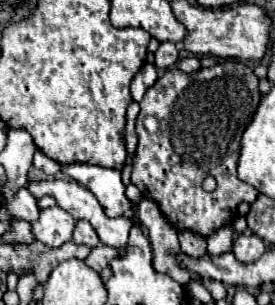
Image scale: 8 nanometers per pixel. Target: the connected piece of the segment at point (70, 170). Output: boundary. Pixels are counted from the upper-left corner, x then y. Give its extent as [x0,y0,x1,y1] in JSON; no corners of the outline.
[62,164,134,220]

